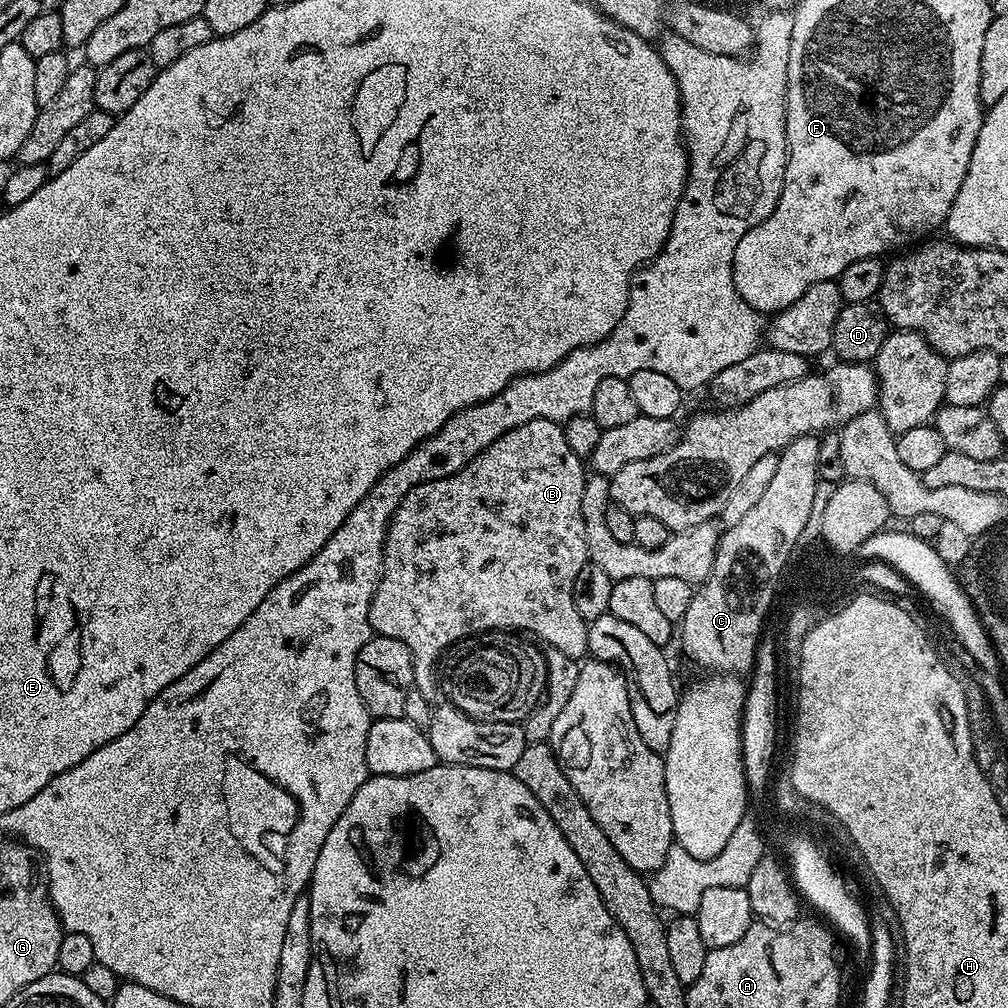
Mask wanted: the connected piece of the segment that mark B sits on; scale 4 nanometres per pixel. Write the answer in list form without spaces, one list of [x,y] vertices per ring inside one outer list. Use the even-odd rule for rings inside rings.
[[[535,420],[526,422],[526,426],[518,426],[502,434],[498,442],[486,446],[486,450],[482,450],[482,454],[478,454],[462,470],[458,470],[458,474],[450,474],[450,478],[438,478],[434,482],[414,486],[408,491],[406,498],[402,498],[398,510],[388,523],[388,533],[384,539],[384,566],[380,580],[376,584],[376,593],[372,596],[368,623],[371,624],[375,635],[398,638],[398,642],[402,642],[402,646],[410,650],[414,662],[414,684],[420,689],[422,698],[426,698],[426,702],[430,702],[433,706],[445,703],[445,693],[438,683],[438,661],[445,655],[446,650],[457,640],[482,632],[493,630],[515,630],[520,634],[533,632],[537,636],[535,637],[537,641],[554,646],[562,650],[562,654],[575,660],[580,660],[588,652],[588,624],[582,618],[582,614],[578,614],[572,597],[574,578],[578,578],[578,570],[582,570],[582,566],[589,563],[586,526],[582,522],[582,490],[585,479],[585,461],[570,450],[565,429],[555,420]]]

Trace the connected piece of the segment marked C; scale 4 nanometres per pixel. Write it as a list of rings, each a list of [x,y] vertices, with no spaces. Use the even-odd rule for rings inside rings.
[[[819,435],[799,436],[794,438],[794,442],[790,442],[778,455],[778,470],[774,473],[774,479],[766,485],[766,490],[762,494],[762,498],[758,498],[758,503],[746,513],[746,518],[742,518],[742,522],[731,525],[721,535],[720,545],[716,548],[716,558],[714,566],[710,570],[710,574],[692,593],[692,601],[690,607],[686,609],[684,619],[678,625],[678,644],[680,640],[680,648],[697,664],[700,668],[705,668],[708,674],[744,674],[751,673],[756,656],[756,645],[764,628],[760,622],[761,613],[764,612],[765,605],[768,604],[769,596],[772,593],[772,585],[775,583],[776,573],[780,570],[780,564],[783,564],[785,552],[788,552],[789,544],[795,540],[797,534],[802,534],[809,527],[808,519],[812,516],[812,507],[816,504],[816,483],[820,480],[820,440]]]

